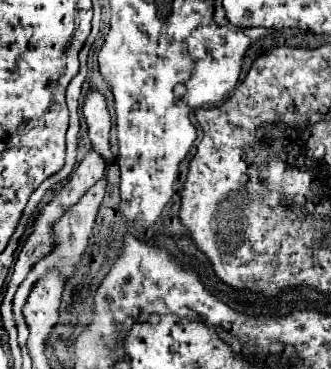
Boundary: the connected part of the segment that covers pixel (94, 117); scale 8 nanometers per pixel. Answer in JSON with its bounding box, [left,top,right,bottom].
[83,90,111,162]

